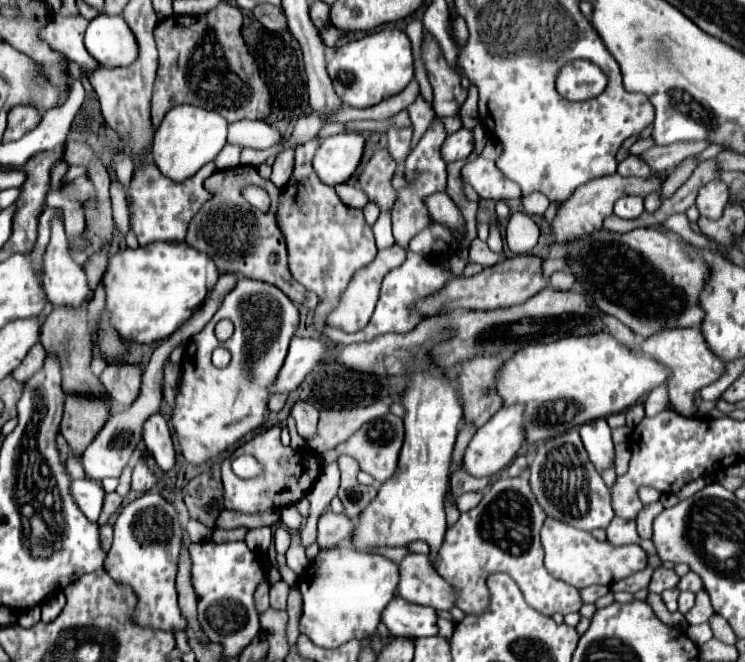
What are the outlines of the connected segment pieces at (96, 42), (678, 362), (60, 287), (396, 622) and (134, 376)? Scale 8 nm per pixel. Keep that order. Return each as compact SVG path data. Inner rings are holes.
M98 15L90 21L84 37L86 49L104 67L122 67L138 59L138 43L122 17Z
M674 327L674 329L662 329L654 335L650 335L648 339L642 341L640 349L656 359L658 363L662 363L664 367L670 369L670 379L668 379L668 385L670 385L670 403L672 407L684 415L684 417L698 417L698 407L696 407L696 401L694 401L694 395L714 383L722 373L724 373L724 363L708 349L702 333L698 327Z
M60 219L52 221L52 237L44 253L44 291L56 307L80 307L88 295L86 275L70 257L68 239Z
M392 599L382 613L382 623L396 637L432 637L438 635L438 613L432 607Z
M110 363L100 375L100 383L106 387L114 403L118 403L120 407L128 407L138 397L140 377L142 369L138 365Z

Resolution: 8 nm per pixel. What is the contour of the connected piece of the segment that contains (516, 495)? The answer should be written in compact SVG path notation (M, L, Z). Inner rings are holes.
M526 477L496 479L484 493L480 505L462 513L458 523L444 535L444 543L436 555L436 571L458 593L458 607L466 615L480 615L488 607L486 577L490 573L508 573L520 587L526 603L542 615L574 613L582 599L578 589L568 587L552 577L544 567L544 549L540 543L540 527L546 515L538 507Z

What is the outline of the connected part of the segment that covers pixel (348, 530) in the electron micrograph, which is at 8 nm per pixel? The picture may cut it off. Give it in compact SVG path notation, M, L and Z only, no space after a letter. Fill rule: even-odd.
M324 511L318 521L318 545L322 549L336 547L338 543L350 539L354 531L354 521L346 515L336 515L332 511Z

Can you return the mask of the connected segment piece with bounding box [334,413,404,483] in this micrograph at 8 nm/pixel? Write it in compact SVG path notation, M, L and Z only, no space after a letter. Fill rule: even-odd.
M386 413L384 417L372 419L368 423L364 423L346 443L338 445L334 449L336 455L350 455L360 463L360 469L370 473L376 481L384 483L386 479L390 479L396 471L396 463L398 463L398 453L404 441L404 421L402 417L396 417L392 413Z

